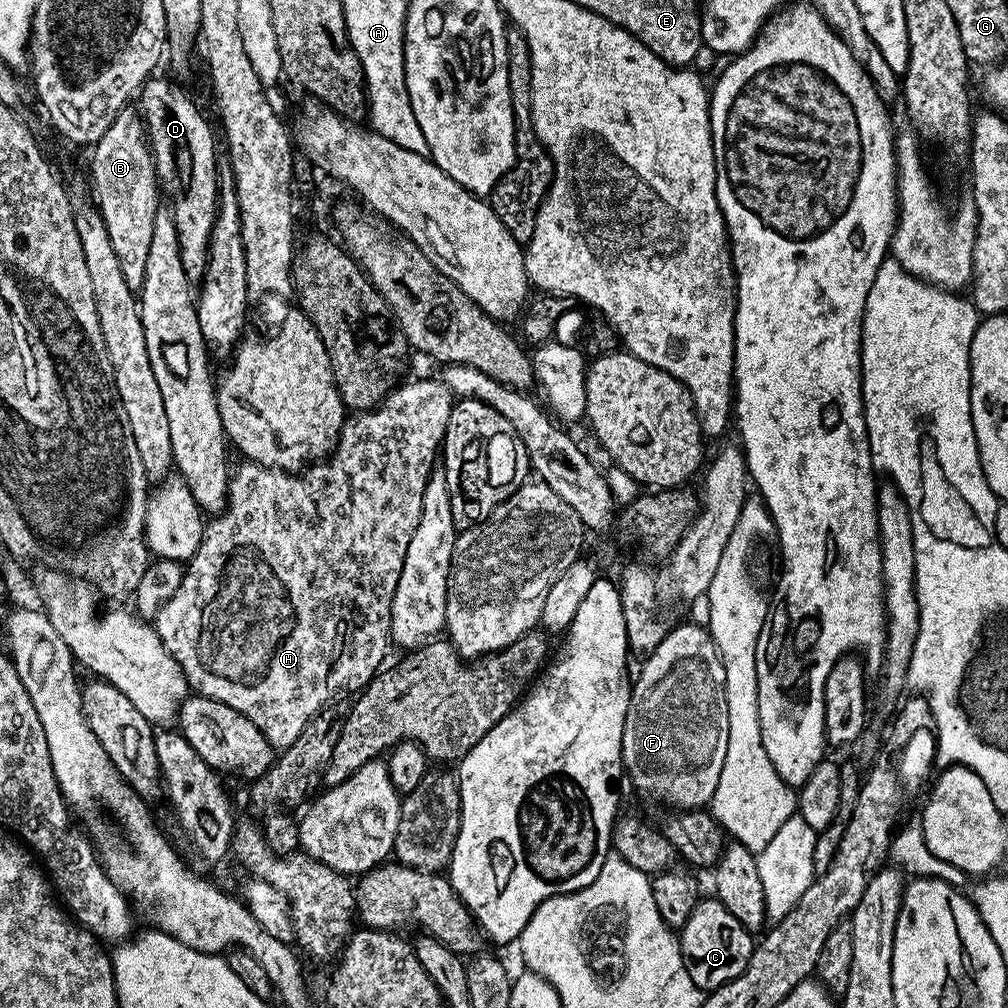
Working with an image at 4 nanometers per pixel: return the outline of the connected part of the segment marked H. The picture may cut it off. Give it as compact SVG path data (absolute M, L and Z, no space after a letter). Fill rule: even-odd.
M443 379L416 380L413 384L402 384L389 392L384 402L369 412L356 412L353 420L352 417L345 419L330 455L297 473L281 472L278 468L267 468L251 462L241 463L241 468L231 473L228 502L224 511L207 521L202 542L191 560L187 561L182 586L174 590L174 598L156 609L154 627L158 638L184 671L189 685L199 695L226 702L226 706L234 706L234 710L246 714L246 718L250 718L250 722L262 730L273 749L289 748L294 738L302 734L309 720L331 701L328 699L335 692L340 692L343 688L363 689L381 671L383 664L380 663L390 649L394 590L402 574L402 562L406 562L406 546L410 546L410 538L414 538L414 530L418 530L418 518L422 518L422 496L426 494L428 477L434 471L432 463L435 460L437 463L438 453L444 443L454 403L452 391Z

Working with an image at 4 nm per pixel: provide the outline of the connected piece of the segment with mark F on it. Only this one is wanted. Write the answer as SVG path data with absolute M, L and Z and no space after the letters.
M680 624L676 629L665 631L660 644L647 653L644 669L640 672L640 677L635 677L631 685L632 697L630 706L626 710L626 726L622 730L622 758L626 769L627 779L632 779L632 784L644 796L649 796L652 800L661 800L664 804L669 804L672 810L703 809L709 803L718 790L718 778L722 778L722 766L726 762L726 746L730 738L730 714L728 713L729 697L726 694L726 670L723 662L720 661L720 652L712 641L712 634L707 627L696 624Z

